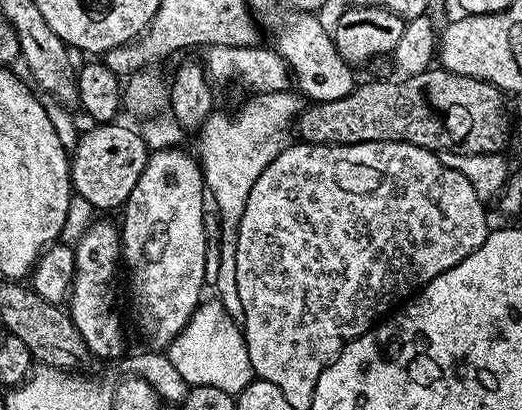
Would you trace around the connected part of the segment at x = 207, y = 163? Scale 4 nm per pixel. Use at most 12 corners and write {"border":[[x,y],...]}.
{"border":[[290,90],[214,110],[198,162],[220,220],[216,294],[243,321],[238,228],[250,189],[289,145]]}

